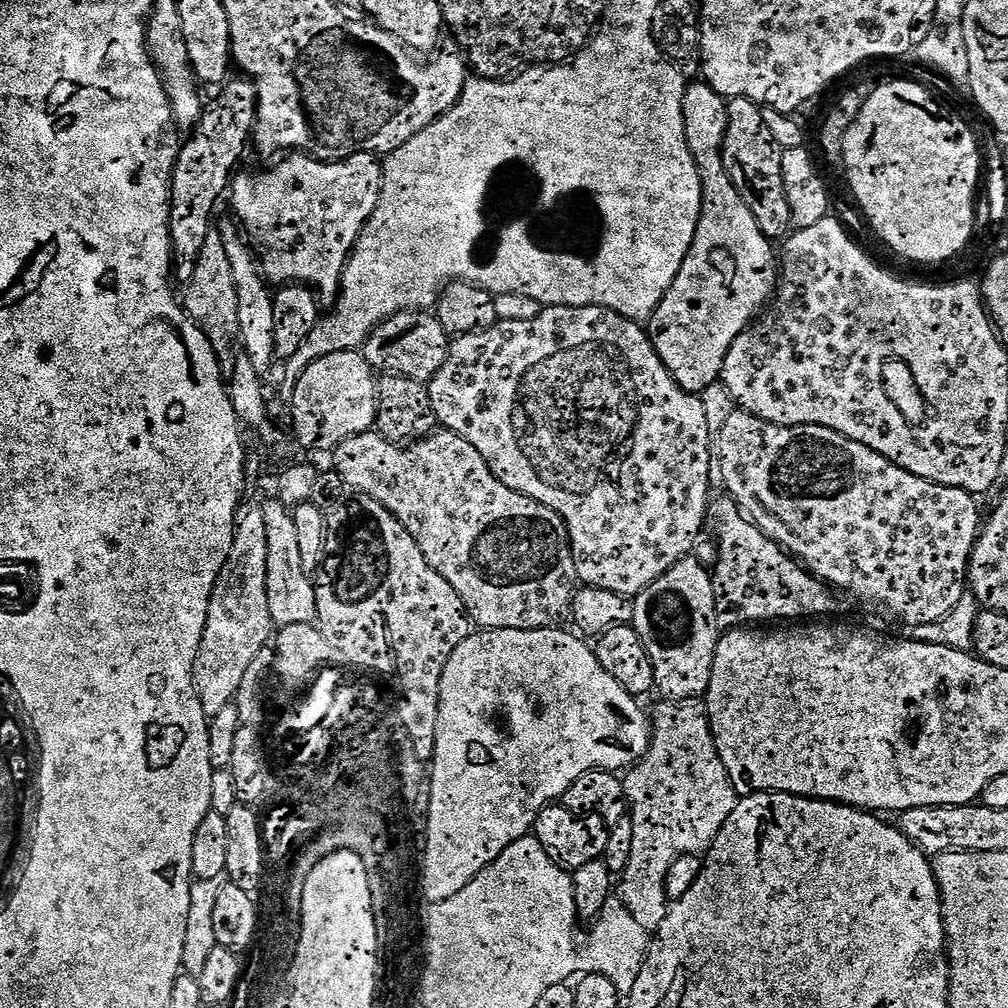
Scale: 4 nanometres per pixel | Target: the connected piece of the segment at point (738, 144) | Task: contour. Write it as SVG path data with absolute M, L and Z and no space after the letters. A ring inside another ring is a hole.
M737 96L727 101L726 109L728 120L722 132L722 155L728 176L735 182L746 206L750 206L750 214L754 214L764 235L776 238L780 231L789 227L791 218L790 206L784 201L778 148L760 113L761 105Z

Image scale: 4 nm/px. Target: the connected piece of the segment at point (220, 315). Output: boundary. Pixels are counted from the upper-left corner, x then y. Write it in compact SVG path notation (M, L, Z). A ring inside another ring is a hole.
M209 239L207 247L202 249L193 268L193 277L183 289L182 307L188 313L188 319L204 333L204 337L212 345L216 359L221 362L227 362L232 356L235 306L236 287L232 284L232 271L228 268L224 245L219 239Z

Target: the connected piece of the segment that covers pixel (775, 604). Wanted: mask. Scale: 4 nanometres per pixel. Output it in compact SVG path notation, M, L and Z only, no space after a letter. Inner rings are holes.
M727 494L713 499L708 516L716 523L716 540L720 543L720 561L714 567L716 599L737 616L740 622L796 622L801 618L824 618L832 608L832 592L825 581L817 578L795 555L789 554L779 543L775 544L760 527L742 511L739 504Z

